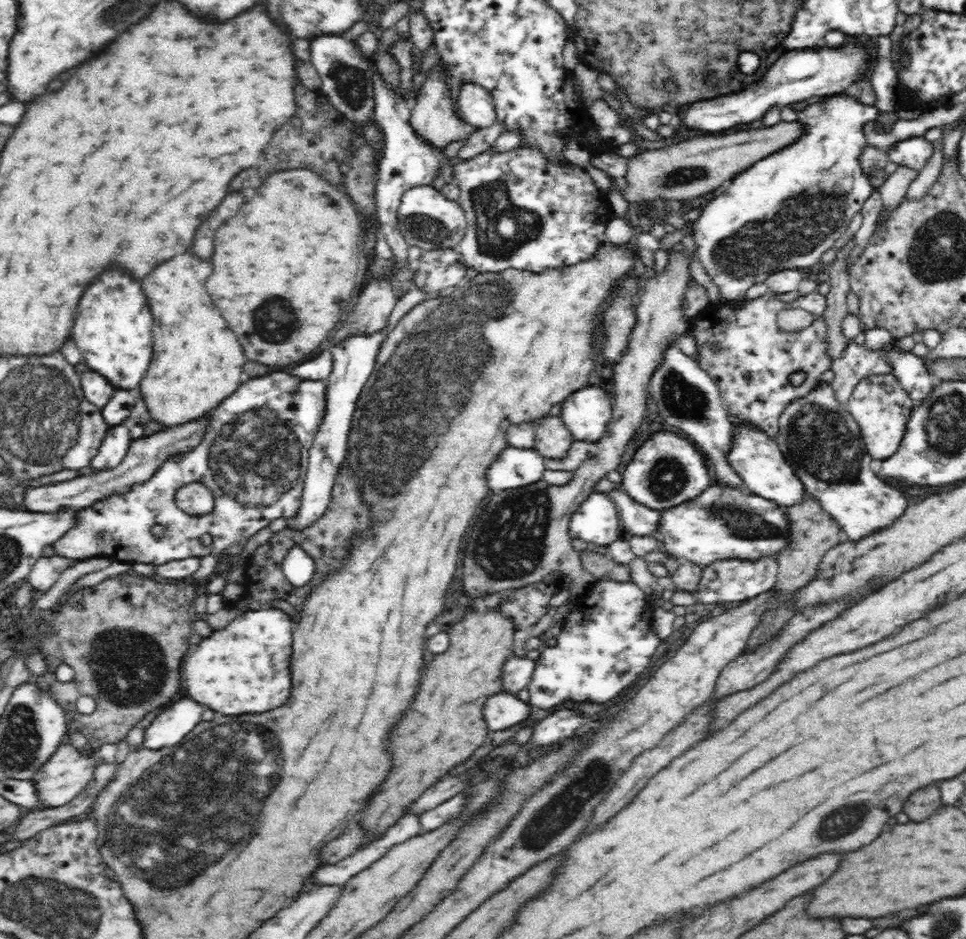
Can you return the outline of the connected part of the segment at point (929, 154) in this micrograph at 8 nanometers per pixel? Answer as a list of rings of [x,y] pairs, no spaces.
[[[912,137],[890,146],[886,150],[892,162],[907,167],[916,174],[928,166],[936,152],[936,143],[922,137]]]

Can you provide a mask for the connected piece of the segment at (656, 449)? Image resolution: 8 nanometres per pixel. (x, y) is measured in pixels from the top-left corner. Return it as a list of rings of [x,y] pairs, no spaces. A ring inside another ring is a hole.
[[[671,431],[656,432],[626,465],[622,488],[637,503],[662,511],[698,496],[710,486],[709,466],[693,443]]]

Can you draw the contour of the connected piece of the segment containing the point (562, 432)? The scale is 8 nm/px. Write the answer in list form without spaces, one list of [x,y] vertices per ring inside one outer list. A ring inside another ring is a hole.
[[[548,414],[543,419],[533,422],[533,426],[536,433],[533,448],[544,458],[564,459],[571,444],[576,441],[560,417]]]

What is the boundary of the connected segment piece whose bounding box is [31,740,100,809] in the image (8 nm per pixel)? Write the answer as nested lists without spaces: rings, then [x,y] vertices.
[[[64,740],[64,744],[61,744],[52,758],[48,760],[39,770],[36,775],[31,779],[38,789],[38,795],[40,795],[40,802],[45,808],[56,808],[76,799],[76,796],[80,792],[84,791],[88,785],[88,782],[93,779],[94,772],[99,766],[100,762],[93,754],[96,752],[94,748],[89,747],[91,750],[90,756],[80,754],[80,752]]]

